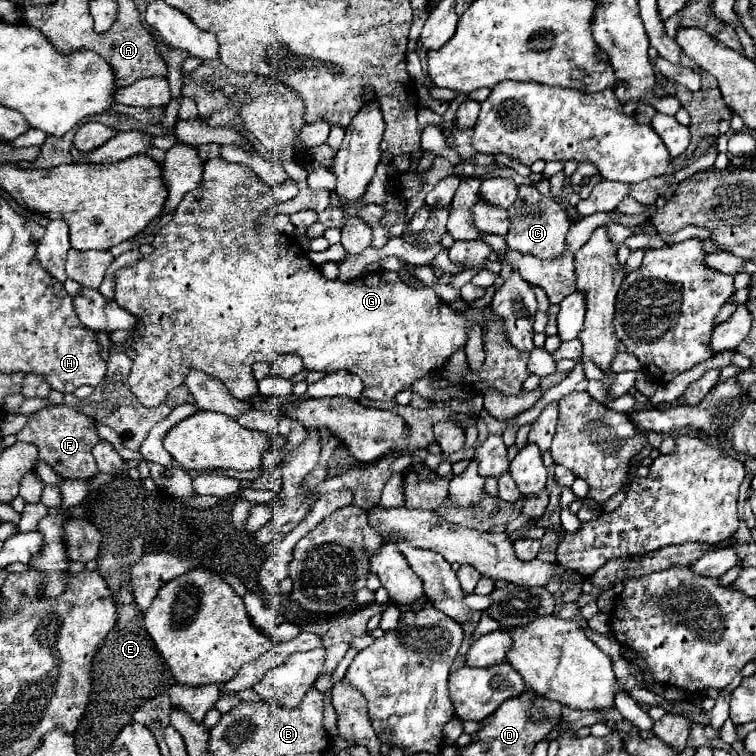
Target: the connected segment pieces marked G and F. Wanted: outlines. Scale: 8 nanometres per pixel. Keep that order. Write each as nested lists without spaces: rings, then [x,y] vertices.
[[[223,158],[207,160],[203,184],[185,194],[173,220],[155,234],[153,254],[143,256],[135,266],[115,274],[115,302],[141,318],[145,326],[133,344],[137,356],[129,374],[129,386],[145,408],[163,404],[167,392],[183,384],[189,368],[219,378],[235,398],[249,400],[257,396],[251,366],[255,362],[271,362],[275,356],[287,352],[299,354],[307,370],[325,374],[347,370],[357,374],[365,386],[363,396],[369,400],[395,400],[395,396],[401,390],[409,390],[417,378],[439,370],[457,350],[463,350],[473,324],[479,324],[483,330],[485,362],[479,372],[469,370],[461,386],[479,394],[485,390],[497,390],[503,396],[523,392],[523,382],[531,374],[527,370],[529,354],[511,348],[505,320],[491,312],[491,306],[455,312],[429,286],[407,284],[401,272],[391,270],[367,272],[353,282],[327,280],[305,256],[297,240],[291,242],[291,238],[265,224],[241,224],[241,200],[265,200],[267,208],[275,202],[275,196],[273,188],[249,166],[225,162]]]
[[[65,404],[43,408],[31,414],[23,430],[17,432],[17,440],[35,444],[39,448],[39,460],[47,462],[57,474],[61,474],[61,478],[91,478],[97,472],[97,464],[93,460],[91,448],[101,438],[97,436],[95,422],[89,416]]]

